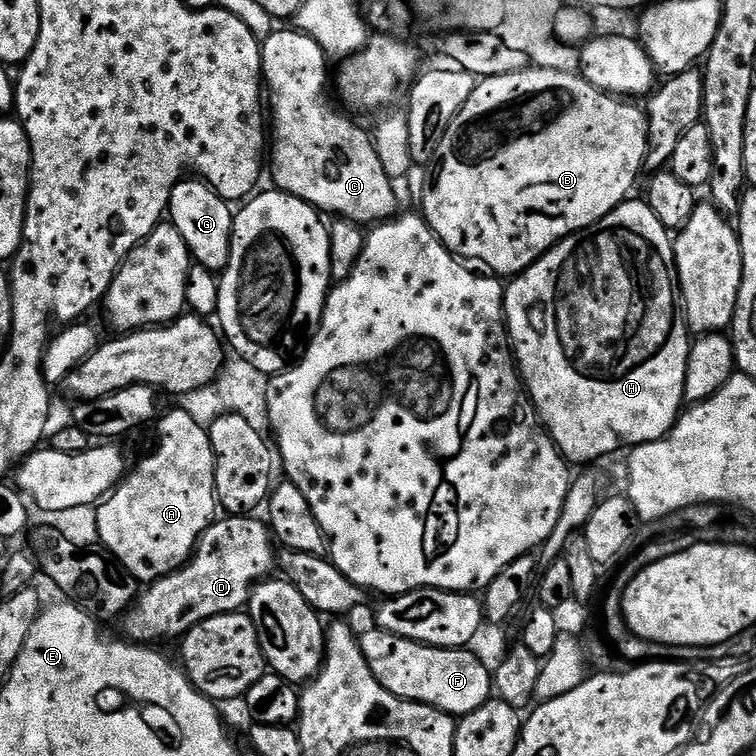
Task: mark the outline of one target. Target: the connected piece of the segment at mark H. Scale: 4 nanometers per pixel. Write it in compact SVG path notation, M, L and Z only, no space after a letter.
M629 198L625 200L624 203L618 205L613 212L606 214L606 218L602 218L596 224L591 224L588 228L583 228L581 232L575 232L573 236L568 236L564 240L558 241L558 243L556 243L548 253L544 256L539 256L536 261L534 261L533 264L525 270L525 272L521 272L519 276L515 277L515 279L513 279L511 283L505 287L504 318L508 325L508 338L512 346L514 359L519 367L525 389L528 395L532 397L532 405L535 406L536 413L540 415L541 424L548 429L549 436L551 436L552 441L556 443L557 448L560 449L561 456L573 465L584 464L580 466L588 466L591 465L588 464L591 460L600 460L603 456L608 456L611 452L618 451L619 448L626 447L625 449L627 449L629 446L649 444L655 440L660 440L663 436L667 436L668 433L672 431L672 427L676 424L677 420L680 419L682 409L686 404L684 398L684 387L686 386L686 366L688 365L688 355L692 349L690 339L688 340L688 336L690 337L690 329L688 321L684 315L684 309L680 298L680 281L676 278L676 249L674 247L673 237L670 235L669 229L664 228L662 226L662 222L658 222L658 214L654 214L652 207L649 206L649 204L647 204L643 199L635 200L635 198Z

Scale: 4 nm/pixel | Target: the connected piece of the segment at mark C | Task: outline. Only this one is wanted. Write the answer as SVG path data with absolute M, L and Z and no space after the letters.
M288 26L281 28L284 28L281 32L280 29L272 31L270 38L262 42L260 50L260 71L266 85L266 100L270 105L270 172L272 168L275 187L302 198L321 214L333 212L333 217L350 220L353 224L375 226L393 219L398 212L397 185L383 170L373 137L368 137L350 117L336 112L332 105L328 97L330 64L326 55L318 42L306 33Z

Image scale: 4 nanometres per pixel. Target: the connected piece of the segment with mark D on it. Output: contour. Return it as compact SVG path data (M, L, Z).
M225 515L224 520L217 519L202 535L200 543L192 554L191 560L178 571L162 577L160 580L151 581L148 588L139 593L138 599L123 617L123 635L129 641L141 646L151 645L151 640L164 640L167 636L183 638L195 624L206 618L214 618L218 614L239 612L252 599L252 589L257 584L269 579L278 564L277 549L272 549L274 537L263 519L255 520L255 515L230 516Z

